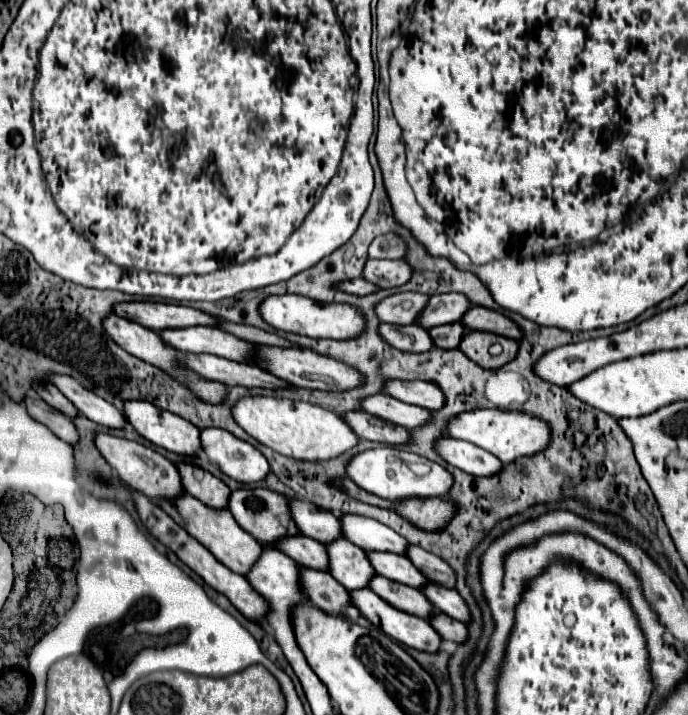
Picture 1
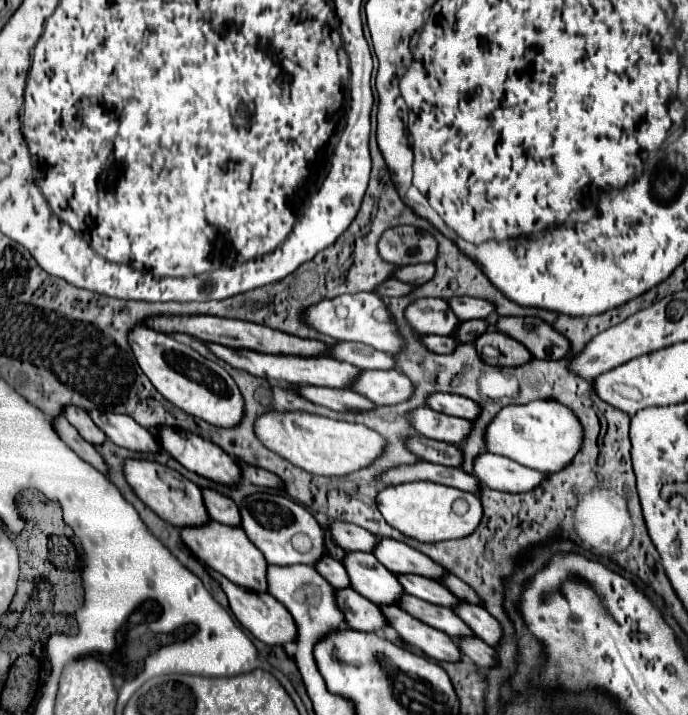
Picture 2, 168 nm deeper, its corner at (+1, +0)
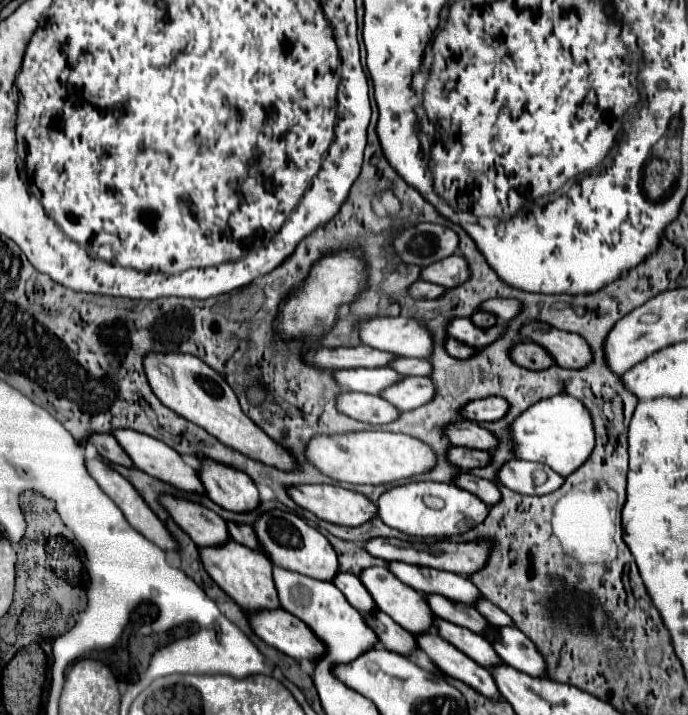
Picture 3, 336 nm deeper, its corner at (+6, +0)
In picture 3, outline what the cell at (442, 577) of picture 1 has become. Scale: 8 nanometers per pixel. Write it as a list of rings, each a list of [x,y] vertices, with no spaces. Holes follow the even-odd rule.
[[[480,599],[480,601],[476,603],[476,609],[478,609],[494,627],[506,627],[506,625],[512,625],[512,627],[514,627],[514,623],[510,621],[510,617],[508,617],[506,613],[502,613],[502,609],[498,609],[494,603],[490,603],[490,601],[486,601],[486,599]]]

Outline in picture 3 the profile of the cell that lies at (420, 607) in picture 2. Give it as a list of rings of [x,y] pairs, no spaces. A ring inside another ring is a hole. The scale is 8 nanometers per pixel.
[[[436,619],[434,621],[434,627],[440,631],[440,637],[450,641],[454,647],[458,647],[462,653],[466,653],[470,659],[474,659],[478,665],[486,667],[486,669],[492,669],[494,665],[502,665],[504,661],[498,659],[498,653],[494,651],[494,647],[480,635],[468,631],[468,629],[462,629],[460,625],[452,625],[444,619]]]

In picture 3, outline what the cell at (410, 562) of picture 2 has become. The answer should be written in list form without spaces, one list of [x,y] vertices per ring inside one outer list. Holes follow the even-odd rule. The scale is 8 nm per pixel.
[[[400,561],[390,563],[390,571],[406,585],[416,589],[422,595],[442,595],[450,601],[460,601],[464,605],[472,605],[474,601],[482,599],[482,593],[478,587],[464,575],[438,571],[430,567],[418,567],[408,565]]]

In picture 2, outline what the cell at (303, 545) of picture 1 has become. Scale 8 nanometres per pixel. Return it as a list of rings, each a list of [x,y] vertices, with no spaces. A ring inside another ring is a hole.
[[[325,553],[317,563],[315,563],[315,569],[335,587],[335,589],[343,589],[349,585],[349,579],[347,579],[347,571],[343,567],[341,561],[333,559],[329,553]]]

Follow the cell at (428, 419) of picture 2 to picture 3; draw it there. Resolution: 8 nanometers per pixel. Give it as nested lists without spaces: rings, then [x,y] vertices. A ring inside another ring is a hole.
[[[474,421],[454,423],[446,429],[446,435],[452,441],[452,445],[456,445],[456,447],[460,445],[460,447],[484,449],[484,451],[494,451],[498,447],[498,439],[494,437],[494,433],[490,433],[488,429],[482,429]]]

